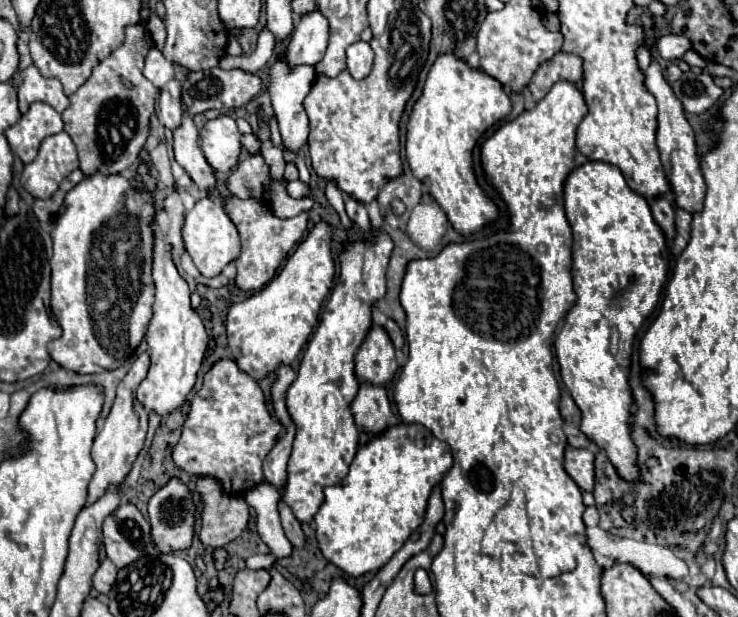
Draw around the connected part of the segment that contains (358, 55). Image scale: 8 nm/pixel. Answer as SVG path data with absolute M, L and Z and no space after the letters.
M362 40L354 42L352 46L348 46L346 56L348 56L348 72L352 74L352 78L362 80L370 74L374 64L374 52L368 42L362 42Z

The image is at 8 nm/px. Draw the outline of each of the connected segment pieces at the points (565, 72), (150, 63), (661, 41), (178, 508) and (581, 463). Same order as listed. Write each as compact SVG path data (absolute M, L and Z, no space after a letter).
M558 52L550 60L546 60L538 66L538 70L534 72L534 76L528 84L528 90L532 92L534 102L540 102L548 94L552 84L556 84L560 80L576 84L580 78L582 78L582 60L576 54Z
M150 48L148 56L146 56L146 64L144 64L144 76L156 86L156 88L164 88L166 82L170 82L174 78L174 64L168 62L160 50Z
M666 34L656 40L656 50L664 60L680 60L686 50L690 50L690 42L684 36Z
M172 478L164 488L160 488L148 504L148 514L150 514L150 524L152 524L152 540L160 548L160 552L174 552L174 550L184 550L192 544L194 536L194 502L190 490L178 480Z
M566 448L564 468L566 468L568 476L584 492L592 492L592 488L594 488L594 452L592 450Z

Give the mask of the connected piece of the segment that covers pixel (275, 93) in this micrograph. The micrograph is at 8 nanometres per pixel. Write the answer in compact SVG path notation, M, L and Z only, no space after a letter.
M280 54L276 58L276 62L270 66L270 86L268 86L268 94L272 98L272 106L274 106L274 116L278 118L278 126L280 126L280 134L284 140L284 146L290 150L302 150L302 146L308 140L308 114L302 106L304 98L308 96L312 82L316 78L316 70L314 66L290 66L286 62L286 54Z

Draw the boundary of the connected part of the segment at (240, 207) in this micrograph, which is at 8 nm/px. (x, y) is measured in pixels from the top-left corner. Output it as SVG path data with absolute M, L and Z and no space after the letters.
M238 196L224 198L224 210L236 224L242 240L242 252L234 260L236 264L236 286L244 292L258 292L262 290L276 274L278 266L284 262L284 258L290 254L294 244L302 240L306 228L308 228L308 212L300 212L294 218L278 218L274 216L270 204L258 198L240 200Z

